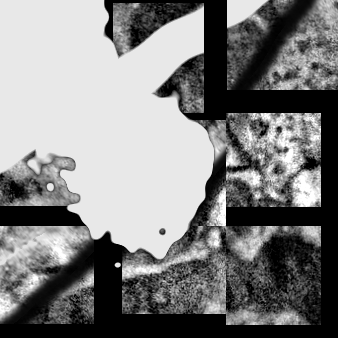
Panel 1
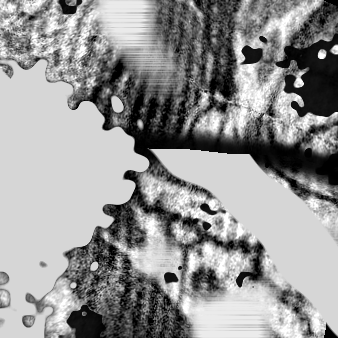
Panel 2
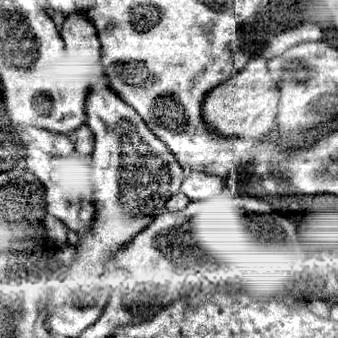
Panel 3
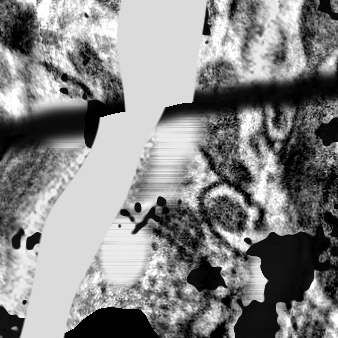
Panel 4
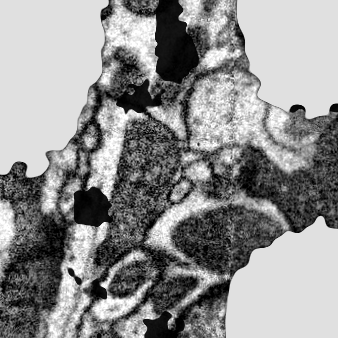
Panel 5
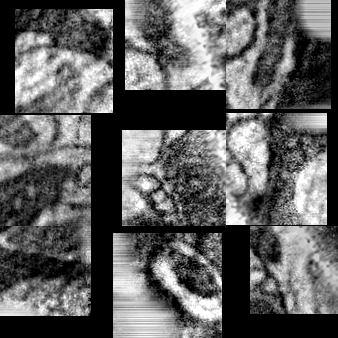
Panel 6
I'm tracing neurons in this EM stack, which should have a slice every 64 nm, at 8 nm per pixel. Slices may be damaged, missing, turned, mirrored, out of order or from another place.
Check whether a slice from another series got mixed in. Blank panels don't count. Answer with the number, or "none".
none

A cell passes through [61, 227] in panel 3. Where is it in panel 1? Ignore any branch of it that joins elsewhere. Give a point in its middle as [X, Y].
[214, 237]

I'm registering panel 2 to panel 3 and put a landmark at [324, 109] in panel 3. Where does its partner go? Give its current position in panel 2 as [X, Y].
[324, 29]

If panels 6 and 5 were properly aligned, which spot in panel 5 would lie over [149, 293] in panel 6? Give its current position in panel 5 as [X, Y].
[185, 289]

